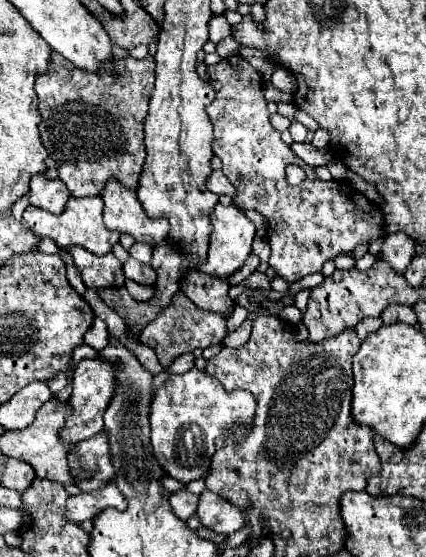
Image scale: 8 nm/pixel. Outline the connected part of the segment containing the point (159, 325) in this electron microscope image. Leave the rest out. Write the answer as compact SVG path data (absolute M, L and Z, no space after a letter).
M177 292L171 300L171 304L163 310L165 314L161 314L159 318L155 318L153 322L149 322L145 326L145 330L141 332L141 342L149 344L155 348L157 352L157 358L161 362L163 368L167 368L179 354L185 354L185 352L193 352L197 348L205 350L213 344L221 344L221 340L225 338L227 334L227 326L225 326L225 318L219 316L219 314L209 314L197 306L193 306L193 302Z

